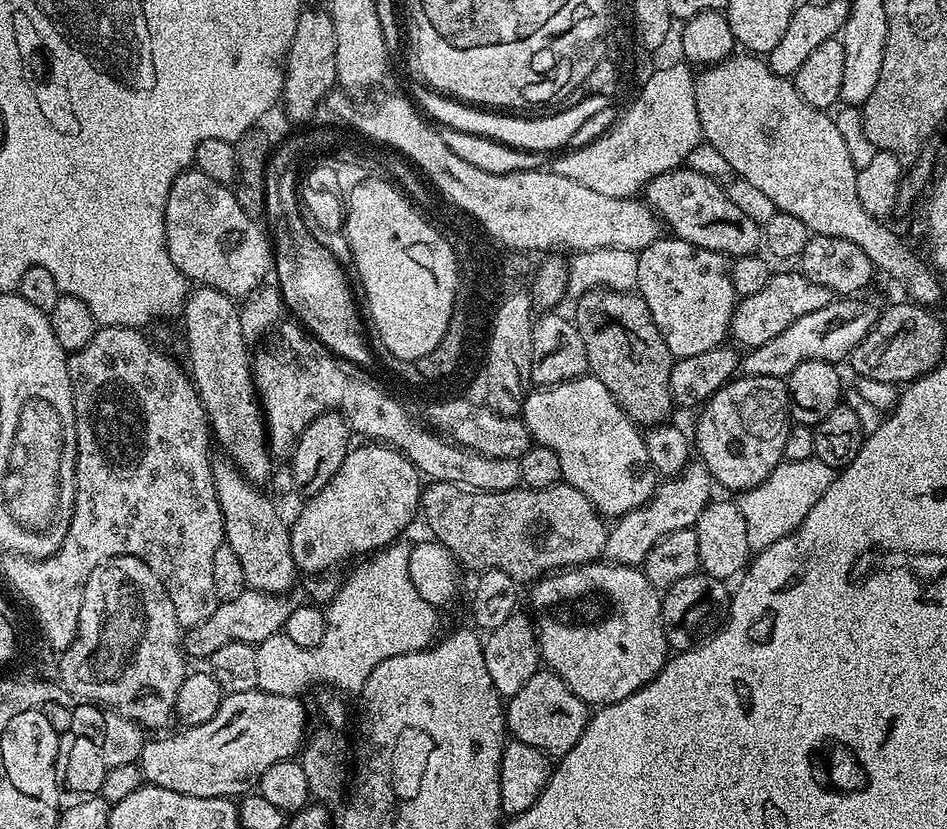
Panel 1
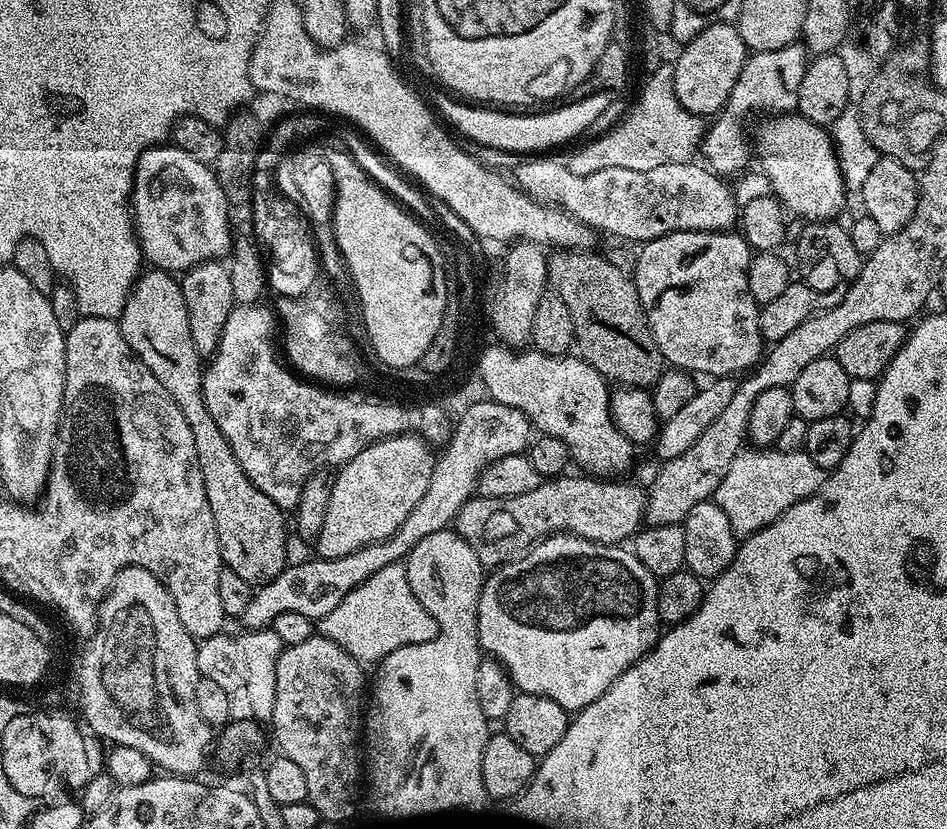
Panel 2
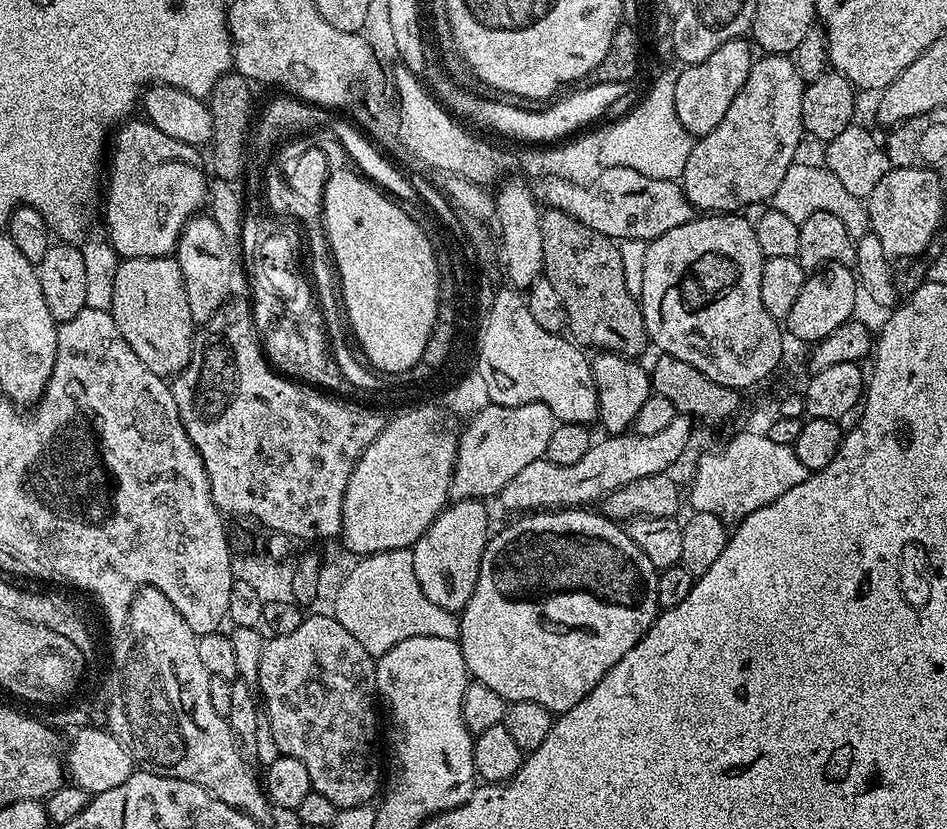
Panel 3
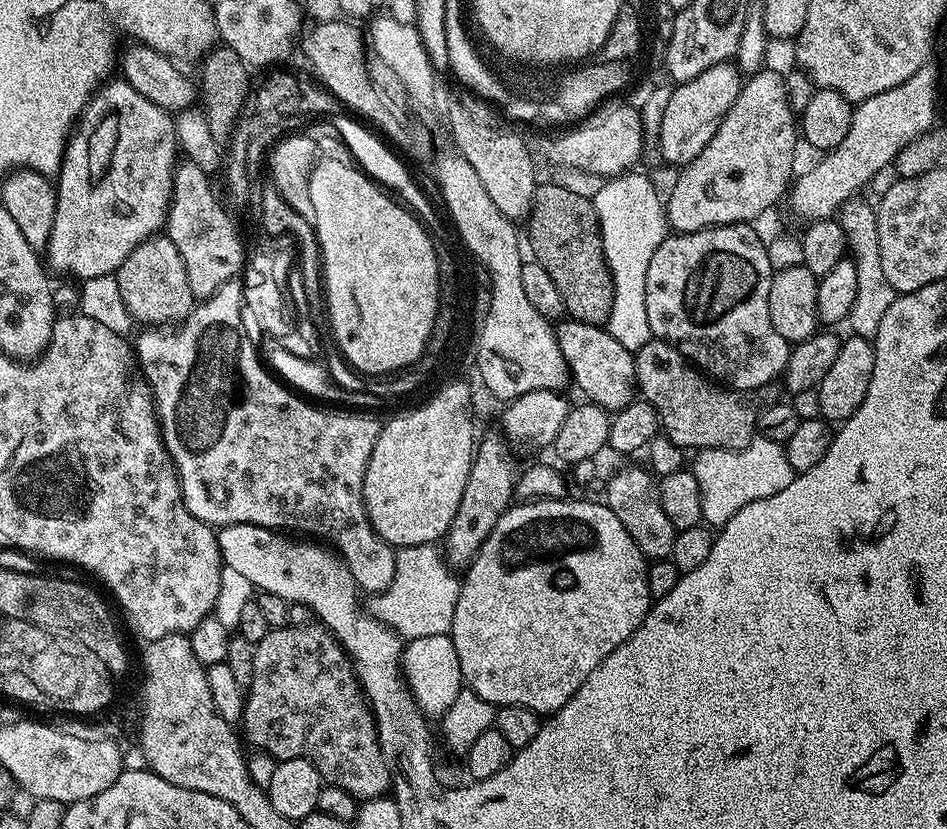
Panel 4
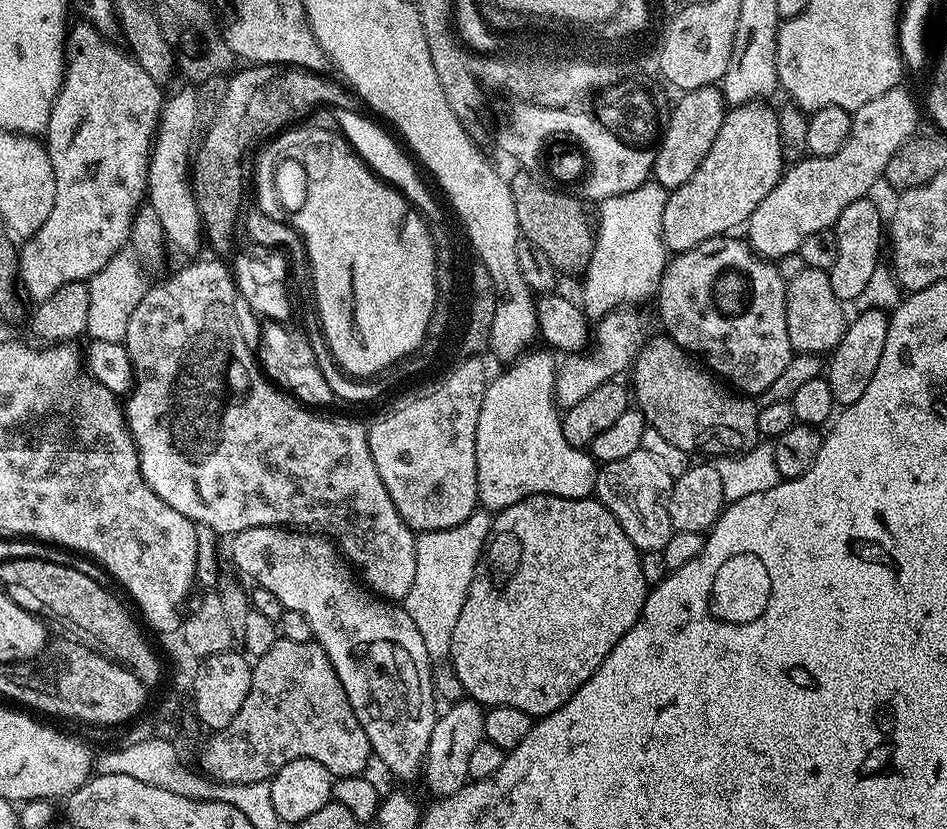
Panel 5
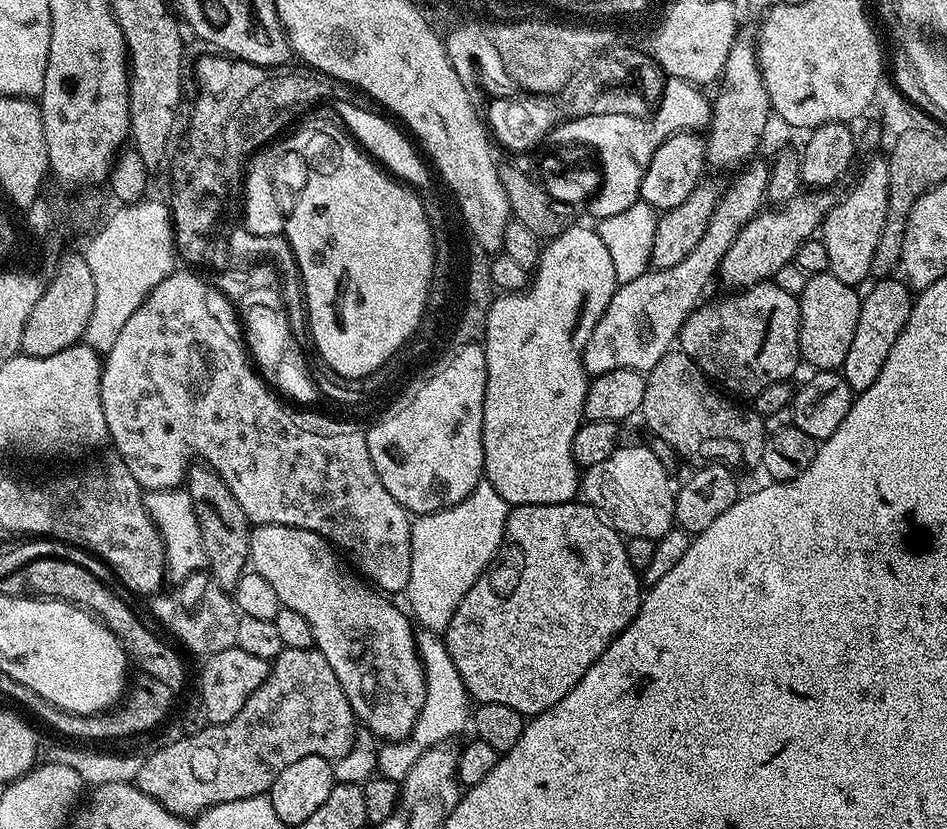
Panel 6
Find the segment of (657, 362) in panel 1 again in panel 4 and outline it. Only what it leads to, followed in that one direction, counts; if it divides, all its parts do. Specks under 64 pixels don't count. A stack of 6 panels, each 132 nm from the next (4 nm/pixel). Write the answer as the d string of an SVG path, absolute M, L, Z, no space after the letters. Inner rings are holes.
M541 183L532 199L532 209L528 211L526 227L528 240L532 243L531 255L542 266L542 270L550 274L554 286L558 286L558 291L562 293L565 313L573 320L607 325L614 303L614 282L611 280L611 270L603 254L603 239L600 237L599 218L596 217L593 201L585 194L568 189L565 183Z

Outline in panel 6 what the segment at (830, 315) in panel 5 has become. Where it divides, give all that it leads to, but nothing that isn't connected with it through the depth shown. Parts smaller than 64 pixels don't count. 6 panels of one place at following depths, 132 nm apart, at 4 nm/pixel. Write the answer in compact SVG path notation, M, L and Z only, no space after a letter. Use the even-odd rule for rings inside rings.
M820 272L817 276L810 276L806 282L806 290L802 290L802 294L798 297L800 301L800 355L803 363L809 364L809 369L819 370L821 372L834 372L843 369L846 362L846 353L850 350L850 342L854 339L854 330L858 330L858 314L860 313L861 293L857 291L853 285L842 282L838 277L832 275L831 272Z

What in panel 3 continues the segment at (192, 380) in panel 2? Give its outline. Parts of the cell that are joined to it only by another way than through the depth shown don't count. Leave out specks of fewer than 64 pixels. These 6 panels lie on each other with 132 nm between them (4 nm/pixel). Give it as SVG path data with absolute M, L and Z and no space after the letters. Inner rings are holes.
M172 256L121 259L116 265L114 274L110 311L114 318L114 326L118 326L122 338L130 342L134 354L142 358L146 370L154 370L154 374L165 378L175 378L190 362L192 348L196 345L198 325L193 322L190 306L186 302L186 286L182 282L182 270Z

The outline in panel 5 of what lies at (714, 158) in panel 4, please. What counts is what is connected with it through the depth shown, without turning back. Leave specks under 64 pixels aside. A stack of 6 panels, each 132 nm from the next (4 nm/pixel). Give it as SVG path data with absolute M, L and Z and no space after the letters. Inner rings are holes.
M767 103L742 104L725 111L722 130L710 146L710 154L702 158L702 166L694 170L692 177L682 186L671 189L665 213L662 215L662 238L669 253L685 252L715 236L731 233L732 228L747 225L750 214L758 210L758 202L774 190L780 177L786 171L786 161L782 154L782 142L778 134L778 112L774 107L767 108Z

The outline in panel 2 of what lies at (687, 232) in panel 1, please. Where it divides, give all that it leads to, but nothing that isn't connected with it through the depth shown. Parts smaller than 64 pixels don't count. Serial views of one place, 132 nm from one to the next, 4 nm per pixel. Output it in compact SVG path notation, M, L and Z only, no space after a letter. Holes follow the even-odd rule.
M528 158L525 162L517 163L514 169L514 183L516 187L521 188L528 196L533 196L540 204L551 204L557 208L564 209L565 212L574 217L575 220L587 224L593 230L601 228L604 232L609 232L612 236L617 236L617 241L628 242L624 240L640 240L639 242L647 242L654 238L662 238L671 232L726 232L735 229L738 224L738 205L735 200L735 194L731 187L724 184L725 181L717 176L711 168L705 166L700 162L689 162L683 164L682 162L670 162L666 166L654 166L650 170L622 170L619 166L610 166L610 170L598 170L595 174L574 174L569 170L567 163L561 160L540 160L544 158Z

